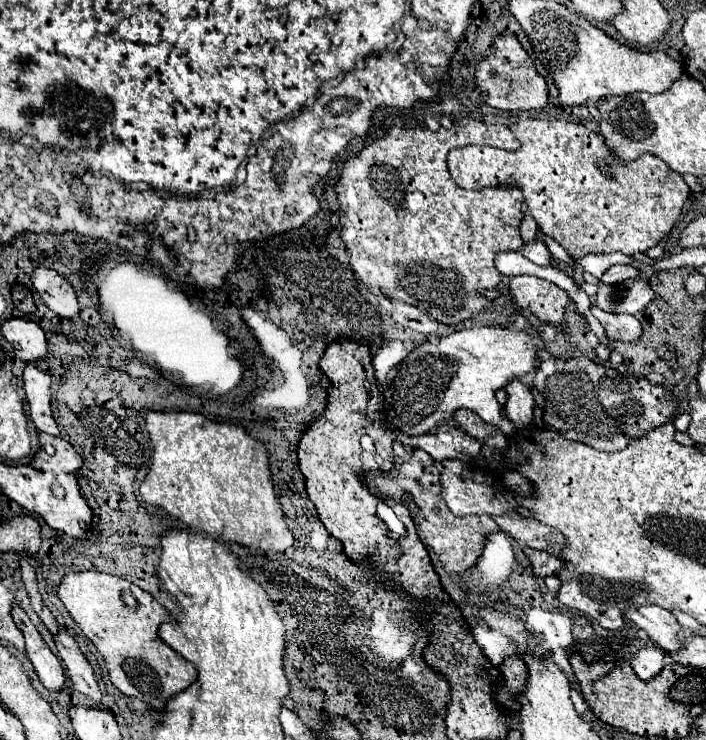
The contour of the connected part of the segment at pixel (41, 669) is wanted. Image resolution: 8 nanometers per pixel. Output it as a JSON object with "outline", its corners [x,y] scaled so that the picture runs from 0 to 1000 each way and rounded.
{"outline":[[[17,815],[17,836],[23,836],[23,847],[28,847],[37,869],[37,885],[54,909],[57,920],[71,934],[85,934],[91,926],[91,907],[79,885],[71,880],[71,874],[57,861],[54,850],[45,845],[40,831],[25,815]]]}

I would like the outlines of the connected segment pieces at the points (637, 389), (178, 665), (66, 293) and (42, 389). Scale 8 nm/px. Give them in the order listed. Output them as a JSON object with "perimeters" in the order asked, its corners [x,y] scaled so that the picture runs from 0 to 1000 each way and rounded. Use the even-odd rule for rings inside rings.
{"perimeters":[[[[813,474],[805,488],[788,482],[765,488],[756,520],[773,542],[771,572],[790,580],[796,591],[850,609],[881,609],[895,591],[909,591],[926,577],[952,569],[960,553],[960,542],[946,523],[924,520],[907,507],[856,496],[822,474]]],[[[119,772],[91,777],[82,791],[82,807],[105,842],[139,877],[156,920],[170,936],[229,958],[244,939],[275,923],[280,912],[278,901],[227,866],[224,847],[241,839],[241,828],[210,799],[161,777]]],[[[51,361],[45,369],[45,391],[57,396],[65,415],[74,418],[79,426],[99,431],[113,423],[113,412],[102,385],[76,364]]],[[[45,491],[34,496],[34,528],[40,542],[40,561],[54,582],[85,588],[71,555],[71,507],[51,499]]]]}

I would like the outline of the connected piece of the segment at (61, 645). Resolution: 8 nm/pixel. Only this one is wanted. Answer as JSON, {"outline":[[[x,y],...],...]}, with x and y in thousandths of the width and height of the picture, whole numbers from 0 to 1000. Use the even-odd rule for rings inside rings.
{"outline":[[[85,853],[76,858],[76,872],[88,891],[88,899],[93,901],[93,915],[99,915],[99,920],[102,920],[102,928],[108,934],[119,936],[122,942],[142,947],[144,936],[133,918],[133,907],[130,907],[127,896],[122,893],[122,888],[116,885],[108,866],[93,853]]]}

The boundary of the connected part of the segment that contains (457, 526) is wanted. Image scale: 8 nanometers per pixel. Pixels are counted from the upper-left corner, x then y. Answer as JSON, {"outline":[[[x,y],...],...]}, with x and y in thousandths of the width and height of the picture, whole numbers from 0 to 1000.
{"outline":[[[595,607],[586,609],[581,623],[569,626],[564,634],[558,634],[555,642],[550,642],[550,639],[533,642],[533,658],[524,664],[530,669],[535,669],[538,674],[558,674],[564,680],[572,680],[581,688],[589,715],[592,715],[592,723],[601,728],[601,734],[606,739],[612,739],[623,750],[623,758],[635,777],[649,777],[649,774],[660,772],[663,766],[669,766],[677,758],[677,753],[683,750],[686,726],[691,720],[705,718],[705,709],[691,696],[646,699],[629,685],[629,677],[618,677],[626,672],[623,669],[623,664],[626,664],[623,639],[618,636],[612,618]]]}

